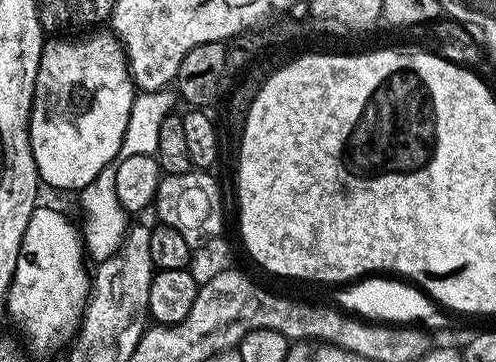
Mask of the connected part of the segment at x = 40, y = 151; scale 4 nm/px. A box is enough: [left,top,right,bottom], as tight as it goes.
[30,30,138,193]

